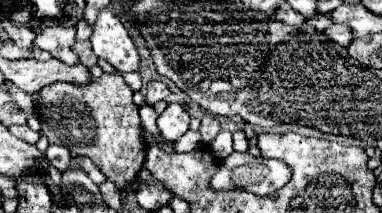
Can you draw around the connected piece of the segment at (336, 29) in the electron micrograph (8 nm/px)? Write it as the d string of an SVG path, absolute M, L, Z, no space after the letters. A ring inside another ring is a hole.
M334 24L334 26L330 26L326 30L326 36L330 40L334 40L336 44L340 44L340 46L348 46L352 42L352 38L354 38L352 32L350 32L350 26L346 26L346 24Z

